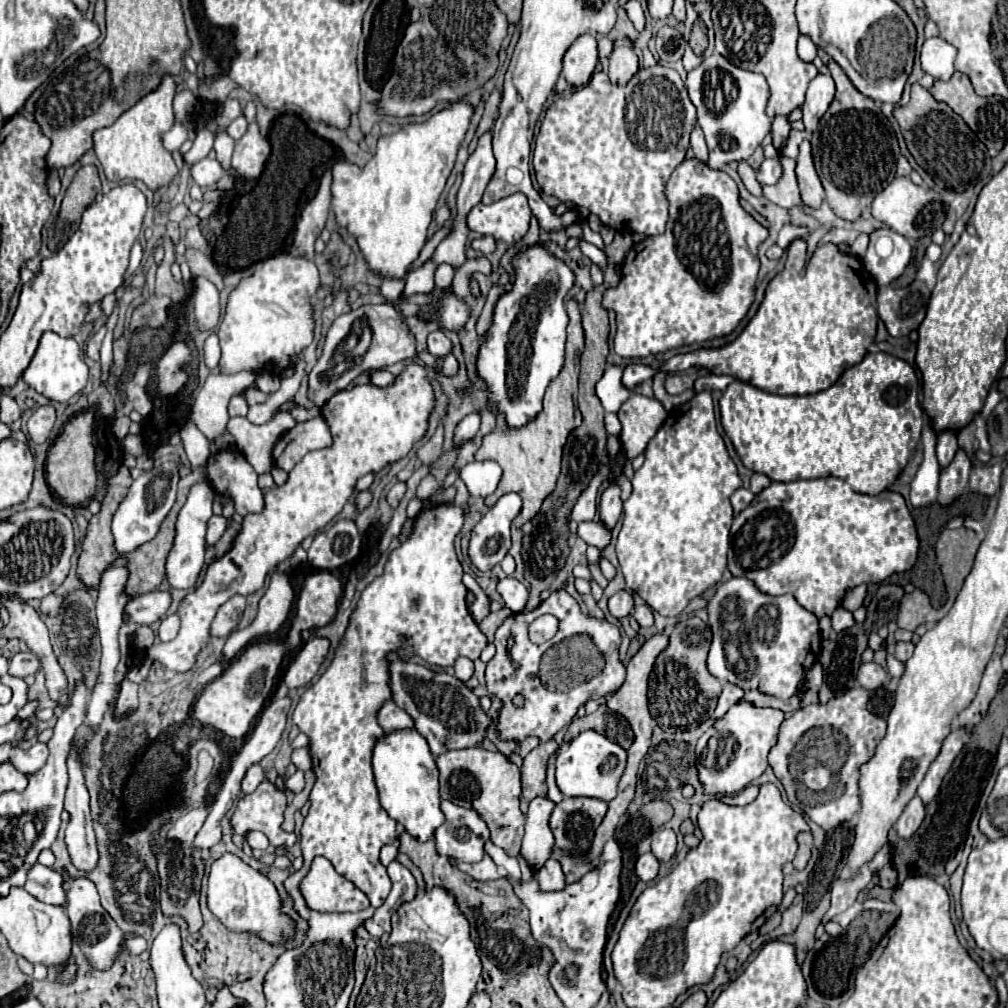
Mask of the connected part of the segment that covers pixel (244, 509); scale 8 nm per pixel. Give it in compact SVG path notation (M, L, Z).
M224 448L208 458L206 476L214 492L234 498L236 512L246 516L264 510L258 476L246 456L236 448Z

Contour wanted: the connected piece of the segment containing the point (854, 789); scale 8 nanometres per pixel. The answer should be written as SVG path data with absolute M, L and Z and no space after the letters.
M854 686L846 694L832 698L828 704L810 704L810 706L798 708L794 716L782 722L778 742L768 754L768 762L776 778L782 782L790 804L800 808L812 822L816 822L824 830L832 830L840 826L842 822L850 820L858 812L858 806L860 806L860 796L858 796L860 772L858 770L862 762L866 762L866 758L874 754L878 740L884 738L886 734L886 720L880 716L874 716L868 710L868 700L870 700L870 692L860 686Z

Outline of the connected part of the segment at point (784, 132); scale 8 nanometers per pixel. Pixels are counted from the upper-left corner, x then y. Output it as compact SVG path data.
M776 116L774 124L772 124L772 144L780 150L788 138L790 132L790 120L788 116Z

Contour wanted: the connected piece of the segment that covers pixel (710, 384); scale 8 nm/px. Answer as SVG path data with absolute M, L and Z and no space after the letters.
M708 374L708 376L696 380L694 390L696 390L696 392L702 392L702 388L704 388L704 390L726 390L726 386L728 386L732 380L734 380L732 376L716 376L716 374Z

